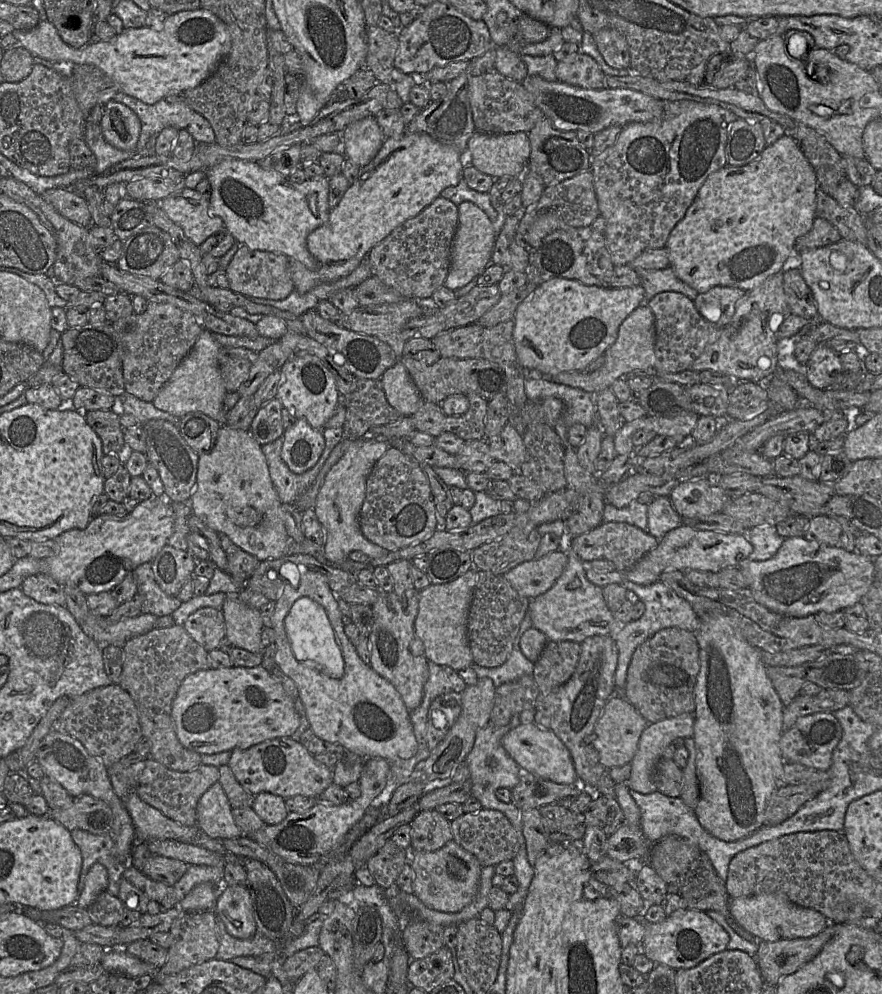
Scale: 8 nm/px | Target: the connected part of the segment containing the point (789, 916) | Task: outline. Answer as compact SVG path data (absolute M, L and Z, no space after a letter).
M759 894L730 900L730 918L753 936L765 942L809 938L830 923L820 912L797 906L783 894Z

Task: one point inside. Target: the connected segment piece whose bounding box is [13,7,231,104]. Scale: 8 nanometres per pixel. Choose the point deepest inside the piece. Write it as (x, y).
(149, 65)

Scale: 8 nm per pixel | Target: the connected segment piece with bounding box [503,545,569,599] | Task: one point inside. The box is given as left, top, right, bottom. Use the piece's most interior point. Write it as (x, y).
(532, 578)

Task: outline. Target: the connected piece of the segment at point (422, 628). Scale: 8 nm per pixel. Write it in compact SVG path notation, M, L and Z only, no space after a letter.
M470 569L451 582L431 584L419 592L419 612L414 622L414 631L423 643L424 656L428 661L449 666L456 671L474 663L467 636L467 619L478 571L482 570Z

